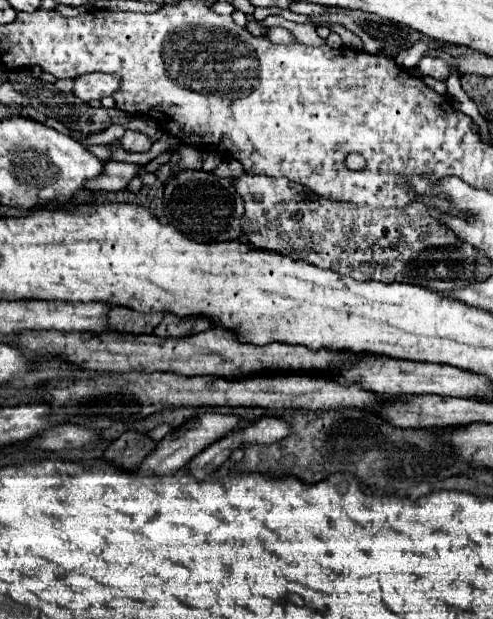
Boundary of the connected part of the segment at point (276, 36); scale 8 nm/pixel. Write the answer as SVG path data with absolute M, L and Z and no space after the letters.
M271 27L269 29L269 41L273 43L293 43L293 35L287 31L287 29L281 29L281 27Z

